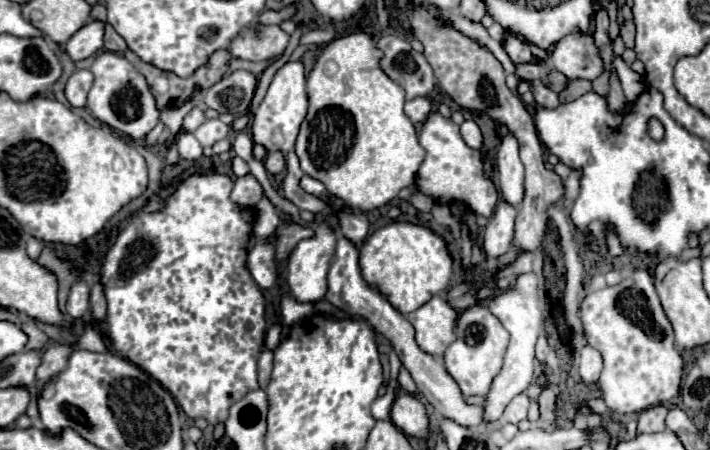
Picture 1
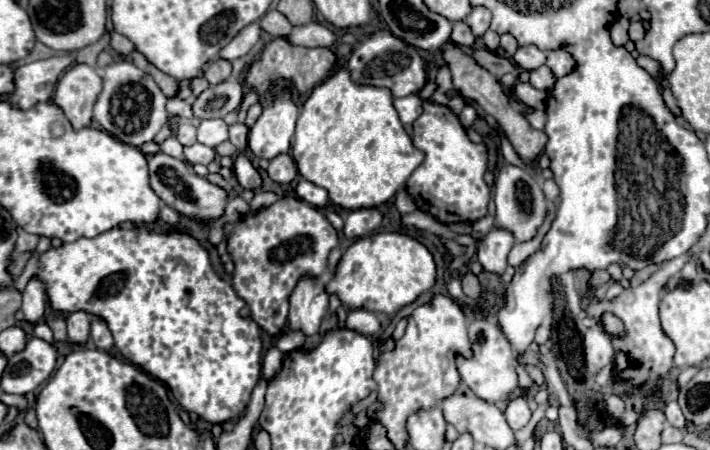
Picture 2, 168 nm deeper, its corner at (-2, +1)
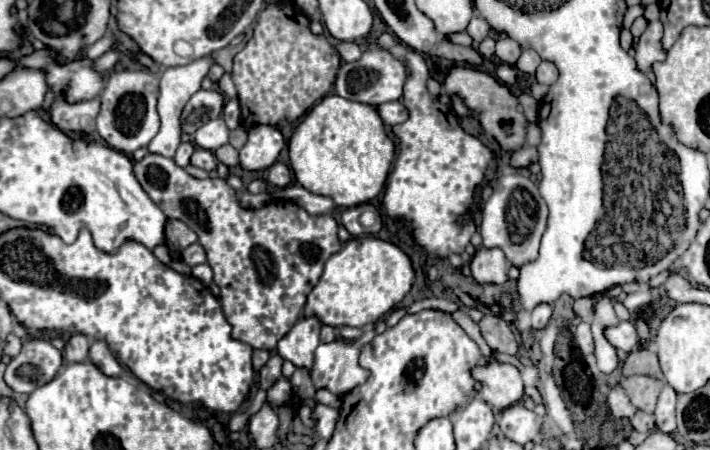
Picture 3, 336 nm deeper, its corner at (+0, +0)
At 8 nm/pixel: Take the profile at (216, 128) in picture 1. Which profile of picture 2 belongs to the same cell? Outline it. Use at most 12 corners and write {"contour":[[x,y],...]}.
{"contour":[[204,119],[198,141],[216,147],[228,139],[224,119]]}

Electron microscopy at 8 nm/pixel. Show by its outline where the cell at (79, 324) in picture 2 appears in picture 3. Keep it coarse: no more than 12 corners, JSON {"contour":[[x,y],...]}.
{"contour":[[72,334],[66,342],[64,358],[84,362],[88,358],[90,340]]}

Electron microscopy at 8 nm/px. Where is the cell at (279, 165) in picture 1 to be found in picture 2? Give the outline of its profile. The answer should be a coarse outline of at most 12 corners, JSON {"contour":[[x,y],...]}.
{"contour":[[288,153],[276,155],[268,175],[276,183],[296,177],[296,163]]}

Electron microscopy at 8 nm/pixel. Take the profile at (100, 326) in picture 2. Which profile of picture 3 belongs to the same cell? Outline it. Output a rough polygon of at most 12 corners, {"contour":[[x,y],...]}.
{"contour":[[92,342],[90,360],[102,374],[118,378],[120,362],[106,342]]}

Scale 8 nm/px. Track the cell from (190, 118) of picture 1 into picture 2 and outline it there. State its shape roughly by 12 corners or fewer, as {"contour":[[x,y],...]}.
{"contour":[[180,121],[176,137],[182,145],[196,143],[196,125]]}

